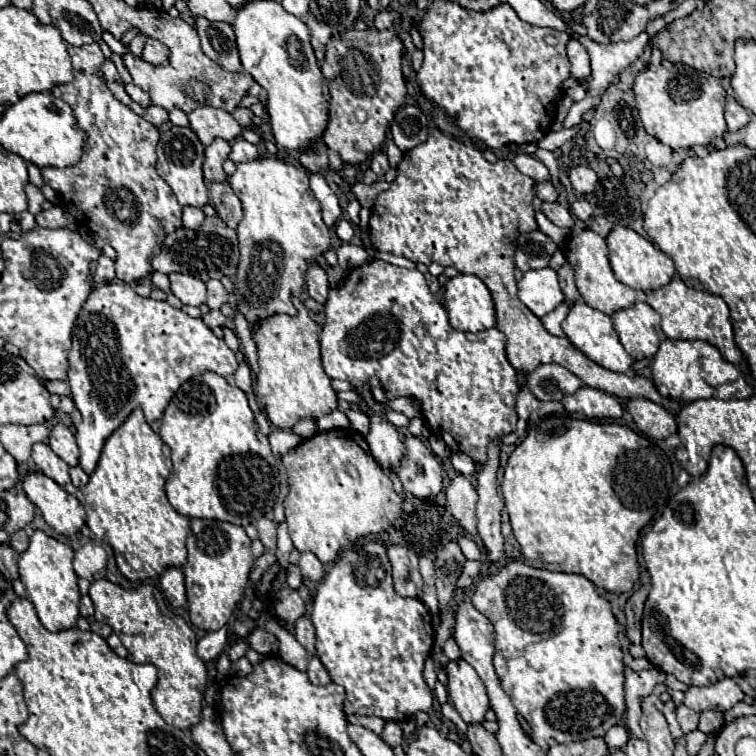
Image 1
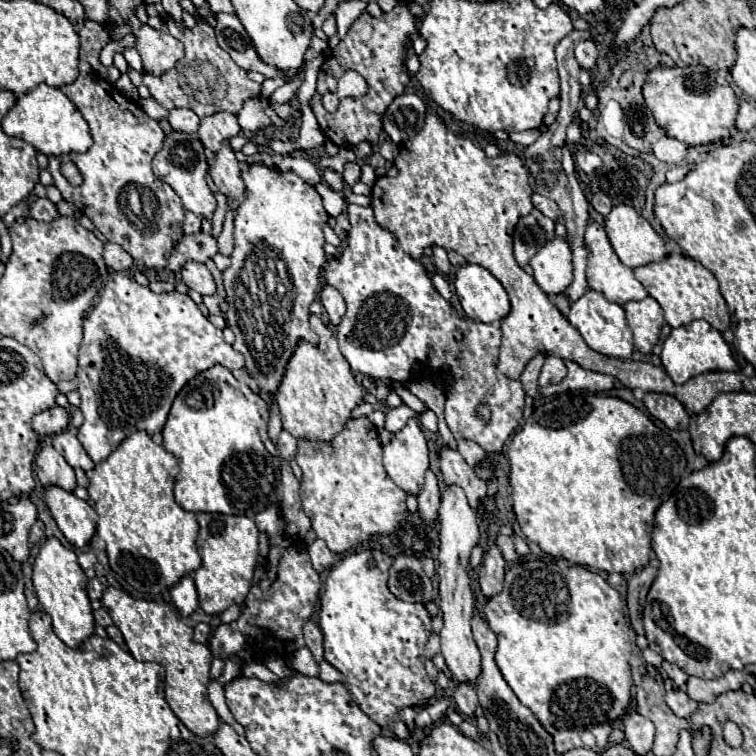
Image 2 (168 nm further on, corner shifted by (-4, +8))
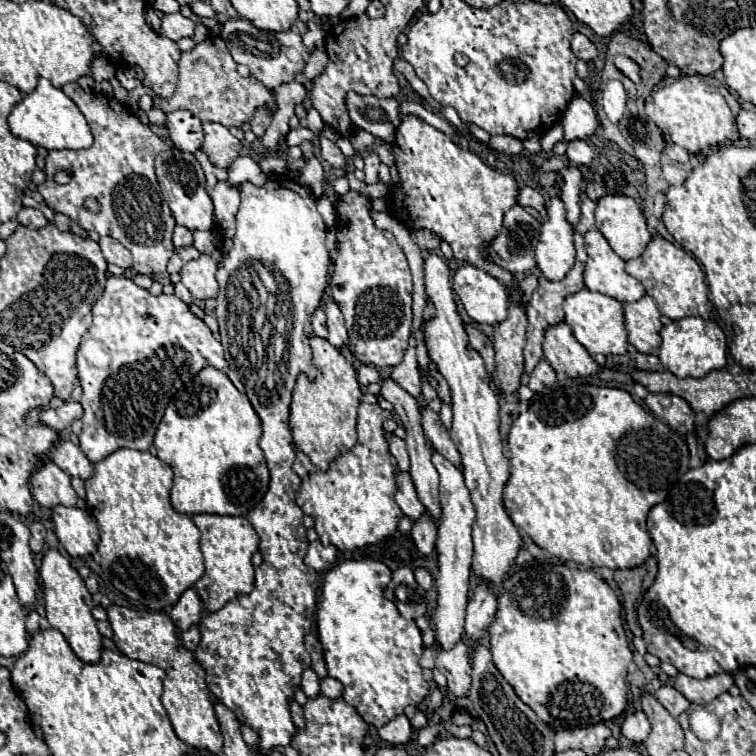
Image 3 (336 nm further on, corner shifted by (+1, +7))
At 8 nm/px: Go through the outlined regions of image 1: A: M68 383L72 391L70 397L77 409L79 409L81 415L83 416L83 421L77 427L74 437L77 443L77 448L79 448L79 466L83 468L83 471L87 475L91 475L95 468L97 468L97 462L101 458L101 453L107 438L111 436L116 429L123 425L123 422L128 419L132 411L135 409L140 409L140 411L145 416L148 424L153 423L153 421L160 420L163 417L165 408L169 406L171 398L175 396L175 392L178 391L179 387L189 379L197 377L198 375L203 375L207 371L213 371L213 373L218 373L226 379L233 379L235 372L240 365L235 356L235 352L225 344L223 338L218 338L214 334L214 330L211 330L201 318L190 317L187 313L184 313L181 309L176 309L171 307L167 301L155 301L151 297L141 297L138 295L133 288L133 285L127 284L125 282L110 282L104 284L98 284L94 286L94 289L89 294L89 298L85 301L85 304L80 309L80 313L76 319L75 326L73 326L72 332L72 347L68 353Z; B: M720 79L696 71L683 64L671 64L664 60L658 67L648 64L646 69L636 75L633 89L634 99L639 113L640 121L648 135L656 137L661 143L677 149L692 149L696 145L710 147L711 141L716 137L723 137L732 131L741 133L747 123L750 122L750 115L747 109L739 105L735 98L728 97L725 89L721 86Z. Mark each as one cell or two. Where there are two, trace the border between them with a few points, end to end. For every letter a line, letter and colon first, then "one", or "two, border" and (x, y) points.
A: one
B: two, border (728, 97), (723, 109), (723, 117), (728, 132)

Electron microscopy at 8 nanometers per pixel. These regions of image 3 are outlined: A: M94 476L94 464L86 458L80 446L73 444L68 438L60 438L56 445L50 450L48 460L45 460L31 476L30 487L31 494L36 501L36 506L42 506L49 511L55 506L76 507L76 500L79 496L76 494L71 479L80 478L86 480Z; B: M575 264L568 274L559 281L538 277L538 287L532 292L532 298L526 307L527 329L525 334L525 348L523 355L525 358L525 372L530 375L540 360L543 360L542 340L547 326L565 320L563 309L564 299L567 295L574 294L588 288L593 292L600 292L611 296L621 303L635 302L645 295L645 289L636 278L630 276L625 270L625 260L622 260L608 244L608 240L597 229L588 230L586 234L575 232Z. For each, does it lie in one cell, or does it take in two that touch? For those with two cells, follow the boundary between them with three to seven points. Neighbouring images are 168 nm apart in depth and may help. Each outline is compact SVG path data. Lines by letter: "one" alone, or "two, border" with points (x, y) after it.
A: two, border (48, 460), (53, 461), (71, 478)
B: two, border (583, 235), (586, 259), (582, 279), (585, 286)

